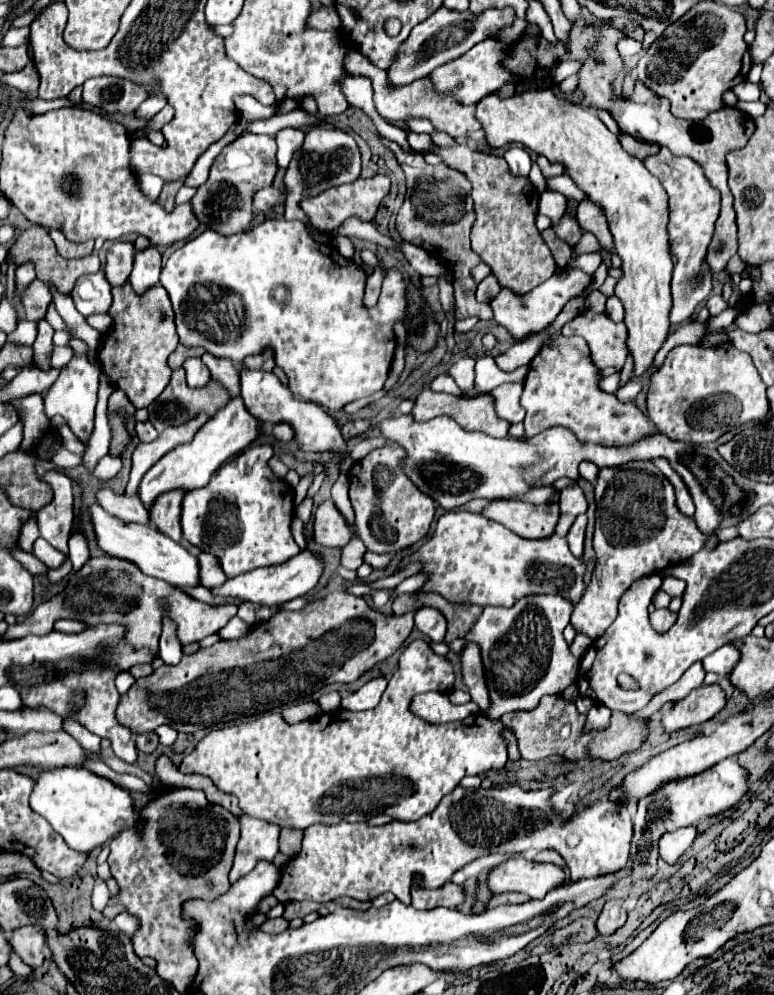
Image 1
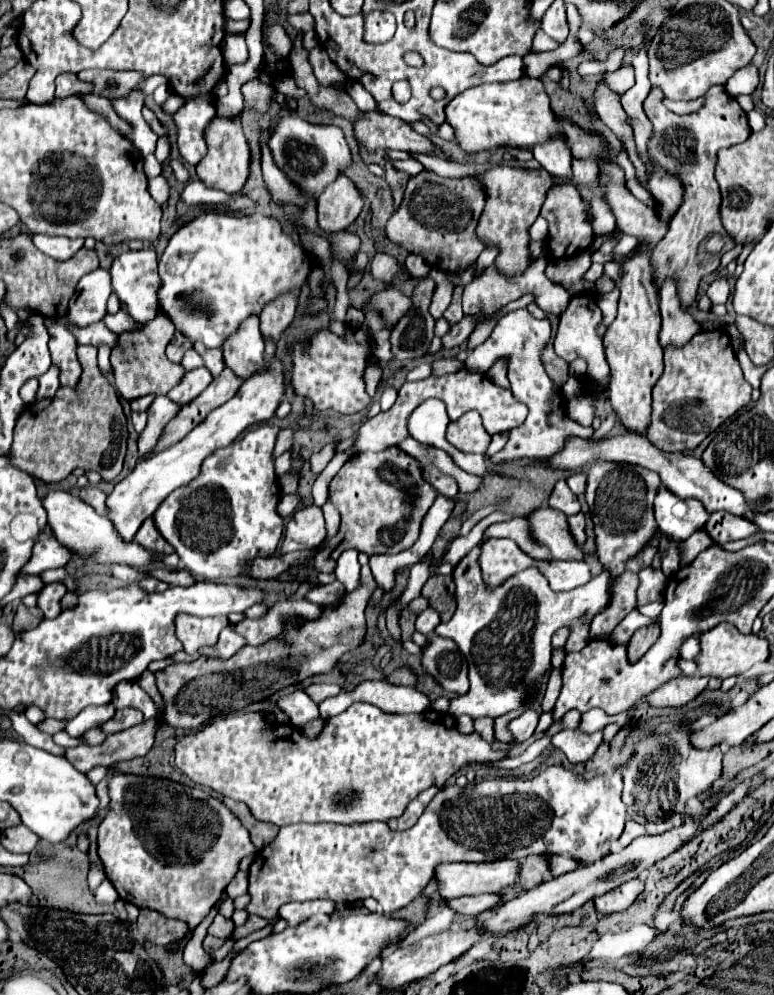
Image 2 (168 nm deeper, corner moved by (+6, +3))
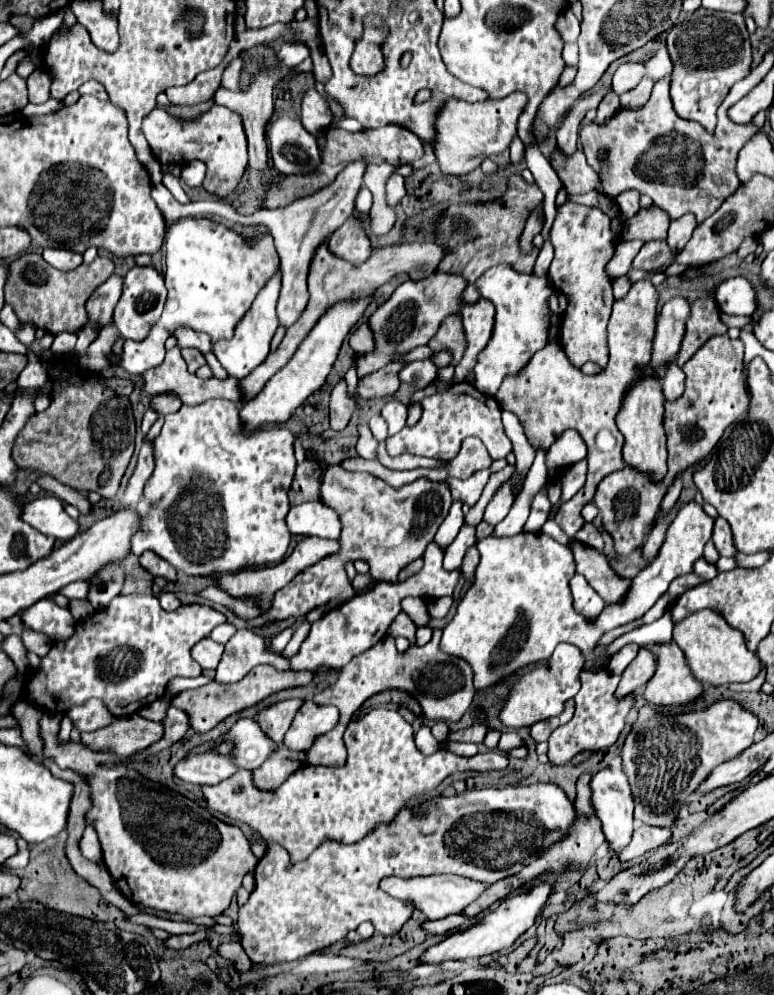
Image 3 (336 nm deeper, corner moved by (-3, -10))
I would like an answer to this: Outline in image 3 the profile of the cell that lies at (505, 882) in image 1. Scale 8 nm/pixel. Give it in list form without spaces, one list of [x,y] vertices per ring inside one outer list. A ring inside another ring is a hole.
[[[439,874],[439,876],[419,876],[419,878],[409,878],[409,880],[389,876],[389,878],[381,880],[381,888],[387,894],[391,894],[393,898],[413,900],[415,908],[421,910],[427,920],[439,920],[439,918],[463,912],[471,902],[475,902],[489,888],[489,884],[471,880],[471,878],[463,878],[457,874]]]

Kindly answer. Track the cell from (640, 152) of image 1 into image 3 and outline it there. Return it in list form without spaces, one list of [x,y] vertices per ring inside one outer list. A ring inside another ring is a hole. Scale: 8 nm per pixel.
[[[629,190],[629,192],[623,192],[617,196],[617,202],[619,202],[619,210],[625,210],[621,212],[623,218],[631,218],[639,212],[639,192],[637,190]]]

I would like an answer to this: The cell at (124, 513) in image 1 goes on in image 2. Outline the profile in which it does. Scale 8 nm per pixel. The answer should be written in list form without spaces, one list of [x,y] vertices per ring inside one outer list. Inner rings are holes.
[[[92,485],[84,487],[84,489],[80,489],[78,497],[80,497],[84,503],[92,505],[92,507],[96,509],[96,513],[100,513],[100,515],[106,513],[106,503],[104,503],[104,501],[106,501],[106,493],[102,493],[98,487],[92,487]]]

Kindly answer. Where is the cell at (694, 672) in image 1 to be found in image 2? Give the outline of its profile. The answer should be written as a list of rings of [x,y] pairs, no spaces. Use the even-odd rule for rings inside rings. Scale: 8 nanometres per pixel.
[[[562,729],[550,741],[558,747],[570,763],[582,763],[594,755],[598,745],[602,743],[602,733],[584,733],[580,729]]]

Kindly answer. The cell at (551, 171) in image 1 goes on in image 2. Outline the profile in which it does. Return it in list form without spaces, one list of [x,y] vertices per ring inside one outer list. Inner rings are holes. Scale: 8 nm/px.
[[[550,139],[544,145],[534,147],[534,159],[539,164],[560,177],[570,177],[572,175],[572,153],[568,145],[562,139]]]

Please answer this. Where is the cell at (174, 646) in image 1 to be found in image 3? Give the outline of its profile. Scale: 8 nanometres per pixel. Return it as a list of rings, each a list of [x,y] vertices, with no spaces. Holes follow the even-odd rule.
[[[162,592],[159,595],[159,601],[161,607],[168,612],[176,610],[177,608],[179,608],[179,606],[181,606],[180,600],[173,592]]]

